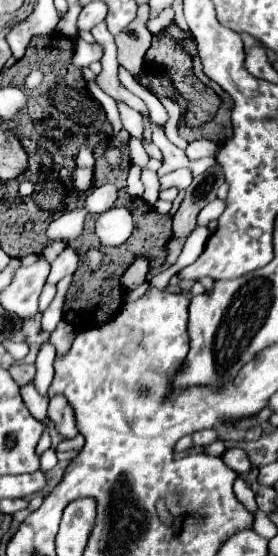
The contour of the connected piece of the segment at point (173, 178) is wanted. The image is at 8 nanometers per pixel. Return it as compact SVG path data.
M180 168L180 170L174 170L174 172L170 172L170 174L160 178L160 189L163 190L170 188L170 186L176 186L178 190L184 190L184 188L190 186L190 182L192 182L190 168Z

